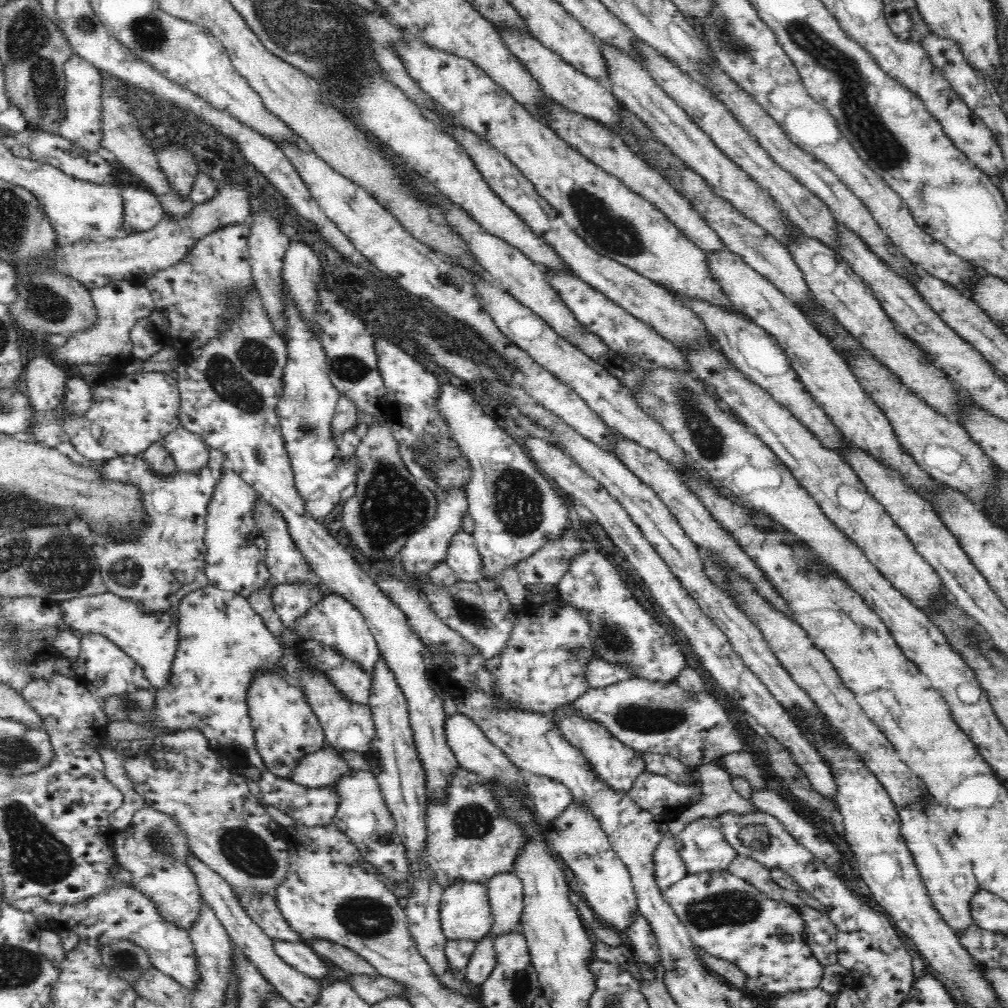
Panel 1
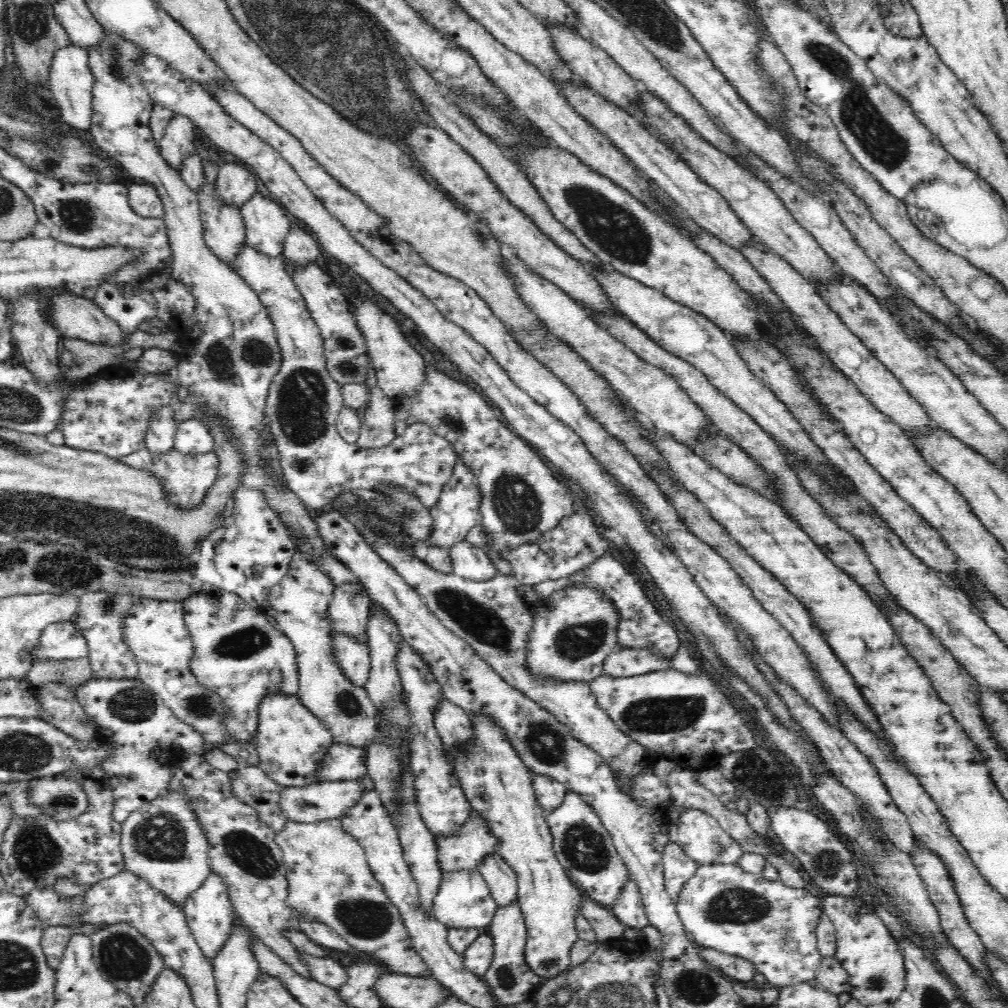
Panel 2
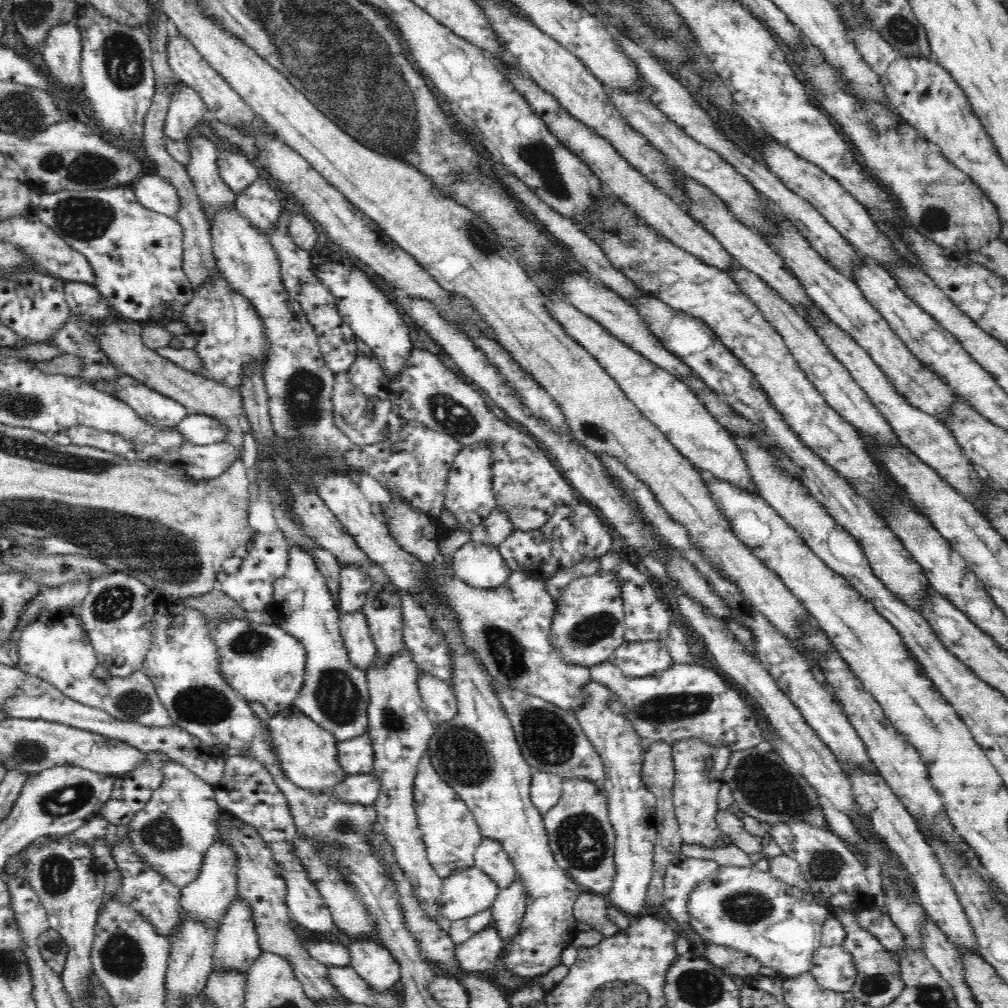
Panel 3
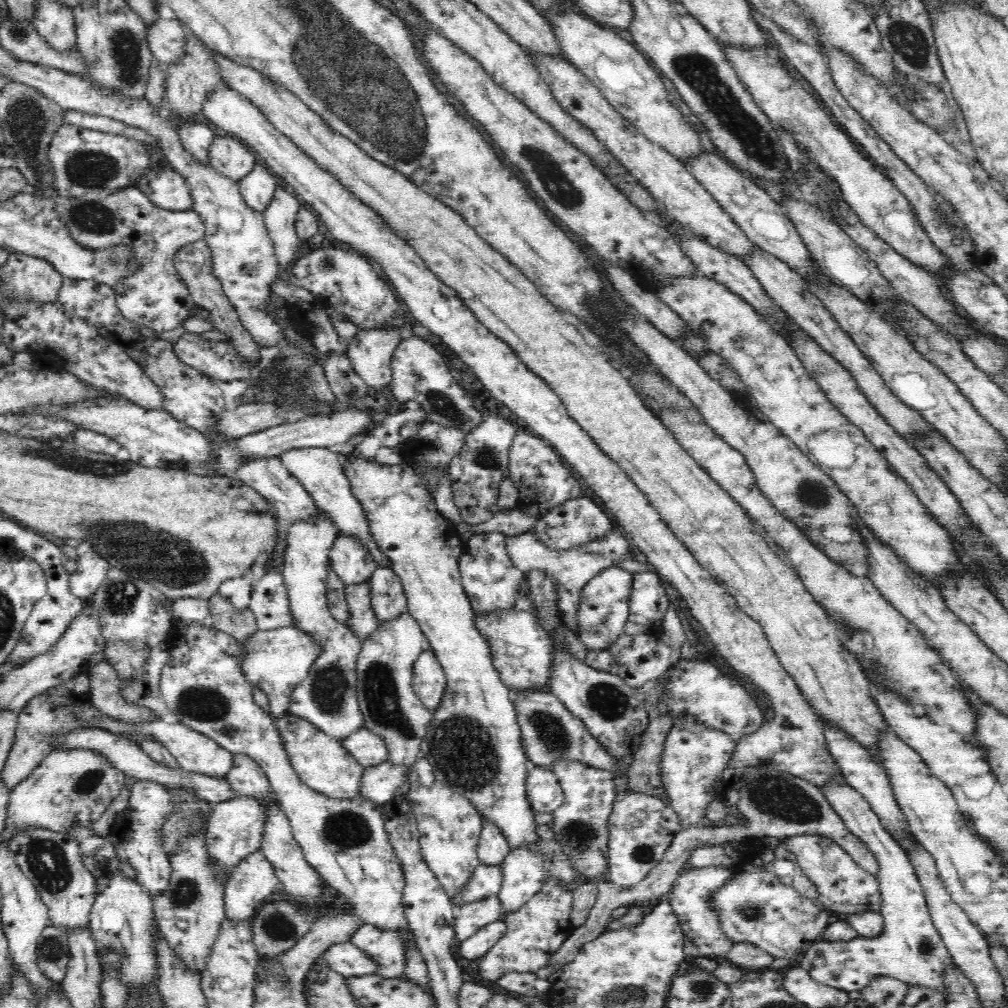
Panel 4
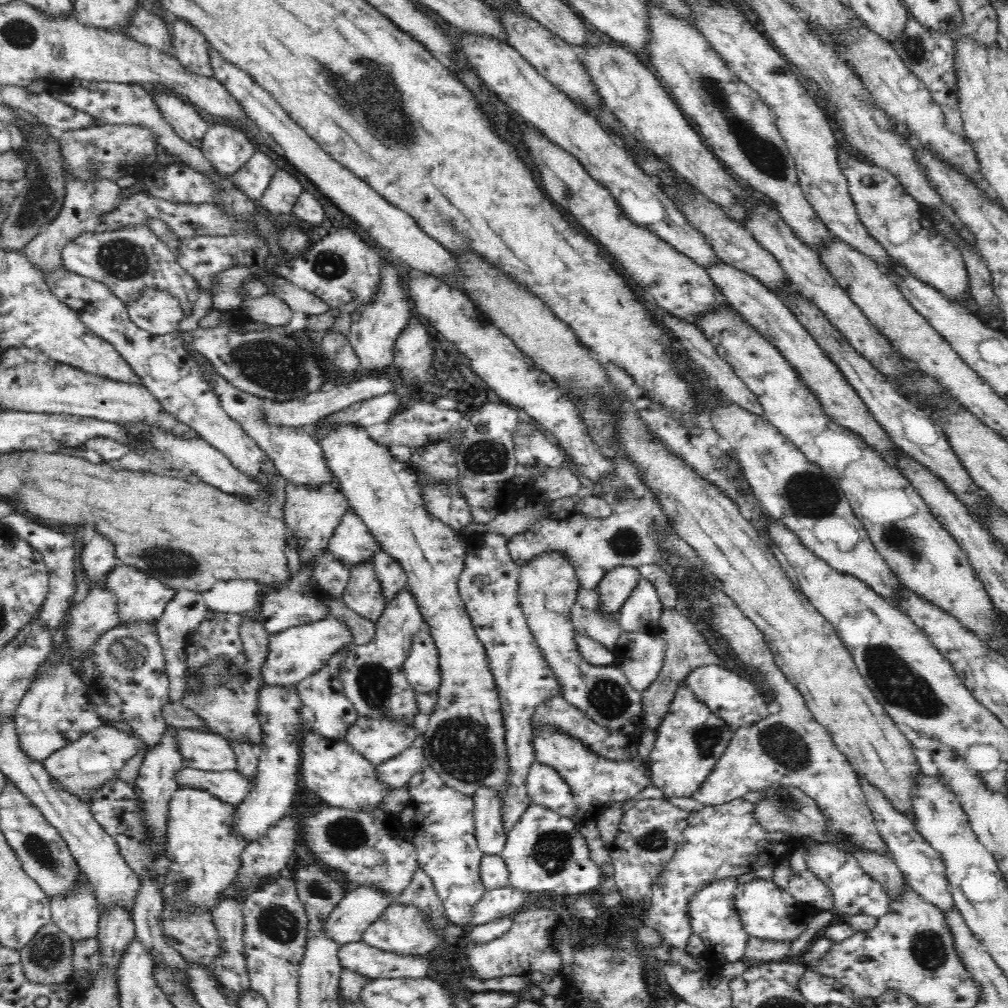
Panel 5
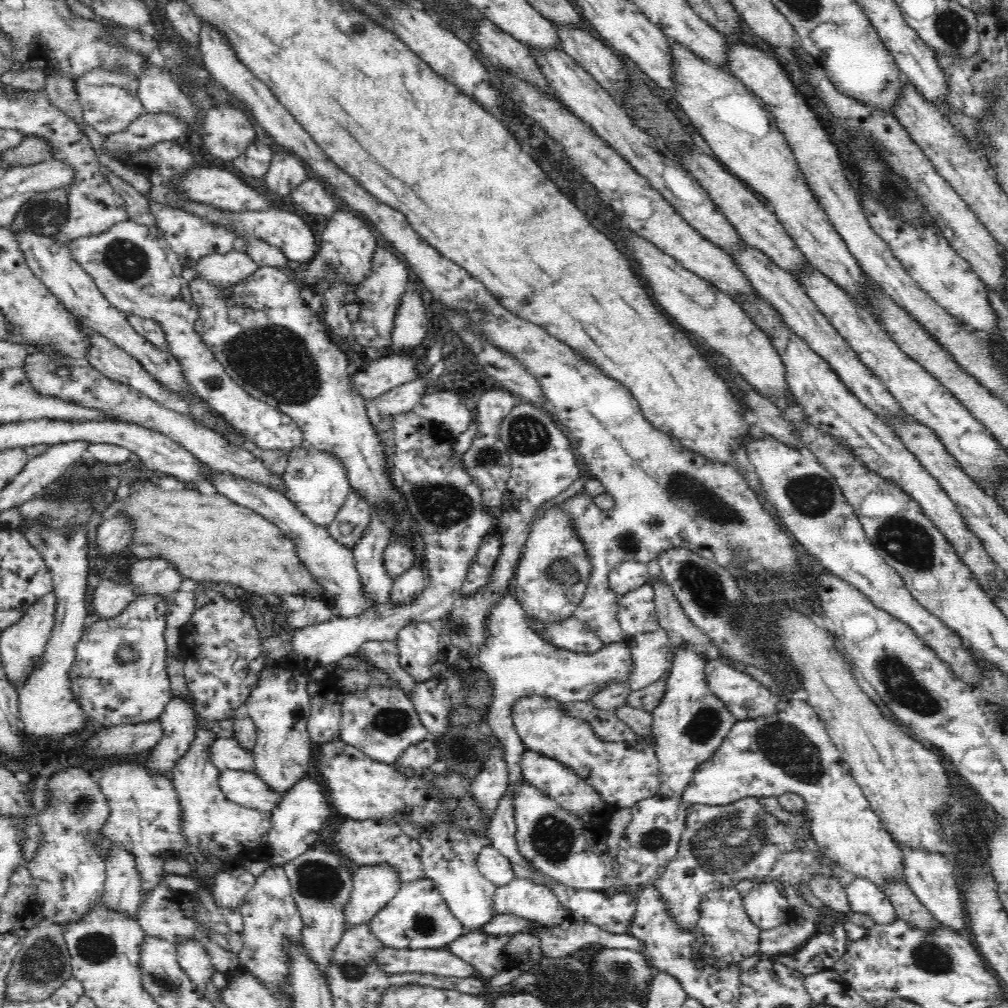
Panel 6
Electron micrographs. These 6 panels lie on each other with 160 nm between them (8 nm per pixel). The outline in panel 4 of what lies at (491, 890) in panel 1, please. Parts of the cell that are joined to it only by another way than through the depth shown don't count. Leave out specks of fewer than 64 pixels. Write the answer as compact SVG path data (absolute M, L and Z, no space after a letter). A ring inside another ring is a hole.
M483 817L482 831L477 846L477 855L481 862L492 866L501 866L510 850L509 842L498 826Z

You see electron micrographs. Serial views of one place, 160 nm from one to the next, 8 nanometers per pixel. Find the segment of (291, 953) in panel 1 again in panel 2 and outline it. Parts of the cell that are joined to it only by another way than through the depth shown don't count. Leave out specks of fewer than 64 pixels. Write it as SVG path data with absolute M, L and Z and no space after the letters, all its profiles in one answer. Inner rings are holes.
M303 953L303 959L315 981L337 991L348 982L347 968L331 957L320 958Z

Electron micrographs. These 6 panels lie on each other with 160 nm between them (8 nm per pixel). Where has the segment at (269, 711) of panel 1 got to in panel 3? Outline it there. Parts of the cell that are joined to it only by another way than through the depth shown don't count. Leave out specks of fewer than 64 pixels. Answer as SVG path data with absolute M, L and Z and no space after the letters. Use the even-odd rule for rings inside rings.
M293 706L286 707L268 721L267 727L271 731L273 748L280 765L288 780L296 786L314 792L326 792L333 791L344 780L348 780L350 775L340 766L335 736L300 710L295 710Z

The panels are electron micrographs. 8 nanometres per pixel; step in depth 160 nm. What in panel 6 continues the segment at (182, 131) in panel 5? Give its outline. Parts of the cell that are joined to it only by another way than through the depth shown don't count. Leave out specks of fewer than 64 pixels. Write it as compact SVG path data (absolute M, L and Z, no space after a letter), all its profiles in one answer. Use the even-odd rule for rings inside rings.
M144 62L143 72L138 76L139 97L146 114L150 112L173 112L192 124L196 108L171 74L162 67Z

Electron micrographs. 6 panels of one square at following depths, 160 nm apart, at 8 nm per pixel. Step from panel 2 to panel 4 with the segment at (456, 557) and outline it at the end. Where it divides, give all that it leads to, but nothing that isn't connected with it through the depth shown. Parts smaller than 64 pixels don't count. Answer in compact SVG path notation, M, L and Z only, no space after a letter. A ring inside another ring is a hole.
M480 532L472 535L460 555L461 582L475 615L485 615L513 609L525 572L516 568L506 551L506 535L501 532Z

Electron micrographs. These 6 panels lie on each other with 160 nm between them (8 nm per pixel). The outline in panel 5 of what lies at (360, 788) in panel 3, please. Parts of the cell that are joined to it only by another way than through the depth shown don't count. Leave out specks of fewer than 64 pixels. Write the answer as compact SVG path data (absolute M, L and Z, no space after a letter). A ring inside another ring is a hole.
M421 743L413 744L395 758L378 766L380 781L390 789L402 789L426 763L426 754Z

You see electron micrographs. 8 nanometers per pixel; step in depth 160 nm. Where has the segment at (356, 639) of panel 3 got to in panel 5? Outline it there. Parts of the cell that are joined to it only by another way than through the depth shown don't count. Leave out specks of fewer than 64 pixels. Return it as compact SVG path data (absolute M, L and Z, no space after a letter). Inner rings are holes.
M370 558L351 569L343 601L360 616L376 623L386 608L387 600L373 562L374 558Z

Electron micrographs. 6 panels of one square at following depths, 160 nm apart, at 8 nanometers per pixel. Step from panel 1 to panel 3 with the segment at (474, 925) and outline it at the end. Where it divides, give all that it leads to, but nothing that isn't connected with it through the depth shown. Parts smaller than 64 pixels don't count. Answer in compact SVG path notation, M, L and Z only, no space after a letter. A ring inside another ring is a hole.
M475 866L443 879L443 883L439 907L450 922L491 908L500 890L491 876Z

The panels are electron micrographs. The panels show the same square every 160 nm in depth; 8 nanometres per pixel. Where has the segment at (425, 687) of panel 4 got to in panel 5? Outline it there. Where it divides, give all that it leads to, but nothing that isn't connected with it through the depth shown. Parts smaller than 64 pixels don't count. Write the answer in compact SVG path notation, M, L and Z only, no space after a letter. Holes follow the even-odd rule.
M420 629L412 636L412 646L408 646L408 656L404 658L403 669L415 692L439 690L439 650L428 629Z

